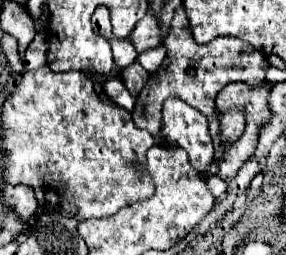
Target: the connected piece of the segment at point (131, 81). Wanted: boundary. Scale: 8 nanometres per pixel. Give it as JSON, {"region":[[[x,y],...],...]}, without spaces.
{"region":[[[135,61],[133,65],[121,69],[121,71],[119,71],[119,77],[123,79],[123,83],[125,83],[125,87],[129,89],[129,93],[137,99],[137,95],[141,93],[143,85],[145,85],[147,79],[149,79],[149,73]]]}

